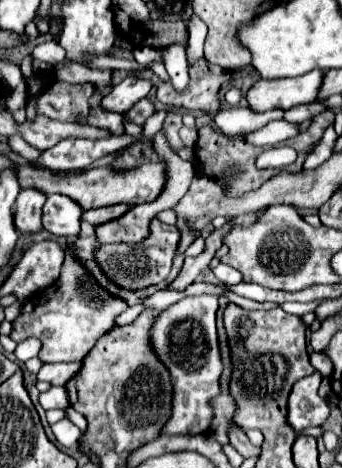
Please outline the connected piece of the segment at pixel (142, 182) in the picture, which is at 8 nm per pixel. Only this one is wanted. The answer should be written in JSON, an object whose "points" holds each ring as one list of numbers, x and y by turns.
{"points":[[23,158,23,166,19,164,19,184,21,188,43,188,43,192,49,194,65,194,71,200,75,200,83,210,101,208,101,206,113,206,113,204,143,204,151,202,159,196,165,184,165,168,163,162,155,164,143,164,141,168,127,170,127,172,115,172,109,168,85,168,77,174,65,174,59,176,53,170,41,168,29,160]]}

